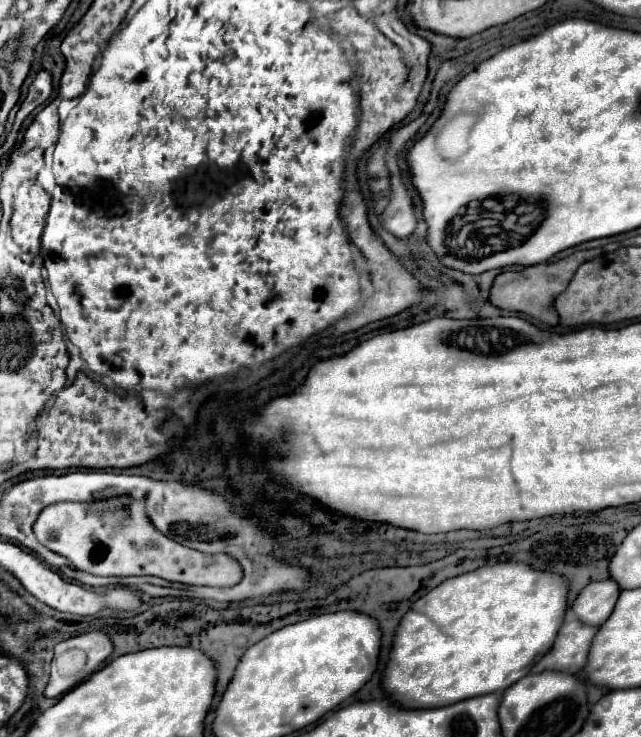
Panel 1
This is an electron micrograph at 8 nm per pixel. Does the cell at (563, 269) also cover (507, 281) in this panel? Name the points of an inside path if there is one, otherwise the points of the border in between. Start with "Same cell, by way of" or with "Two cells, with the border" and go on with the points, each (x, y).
Same cell, by way of (535, 279)

